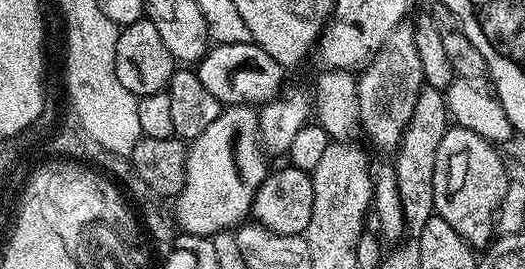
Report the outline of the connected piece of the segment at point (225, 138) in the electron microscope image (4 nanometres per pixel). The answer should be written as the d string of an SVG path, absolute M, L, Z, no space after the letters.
M233 104L224 107L216 120L204 132L197 134L195 140L190 141L185 166L185 182L178 196L173 200L173 216L178 227L186 235L210 238L219 232L242 225L248 219L255 192L269 174L266 158L268 159L259 138L258 111L250 104Z

